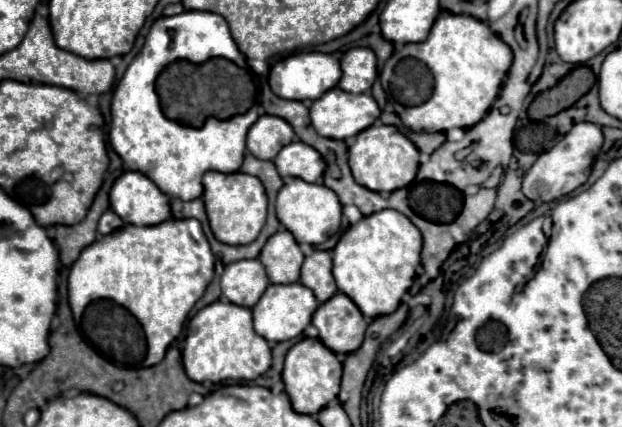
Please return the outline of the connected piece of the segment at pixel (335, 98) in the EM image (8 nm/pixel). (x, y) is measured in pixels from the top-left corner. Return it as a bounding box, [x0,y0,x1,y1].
[310,87,380,139]

